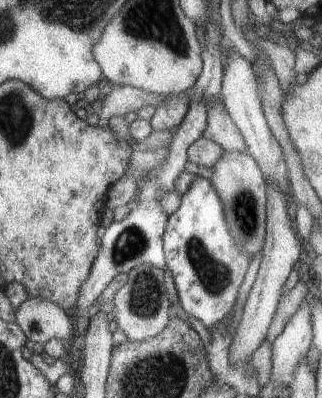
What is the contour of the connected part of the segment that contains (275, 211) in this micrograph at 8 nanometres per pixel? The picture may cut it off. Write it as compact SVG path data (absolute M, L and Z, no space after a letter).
M266 184L266 226L262 243L263 252L255 280L243 307L241 319L228 345L228 363L231 366L239 364L244 358L250 358L261 341L265 339L265 333L267 333L267 327L269 327L275 311L277 300L284 292L283 282L291 270L299 268L299 259L301 259L303 251L299 247L300 242L297 240L297 236L293 233L291 219L287 215L286 199L286 195L275 186Z

